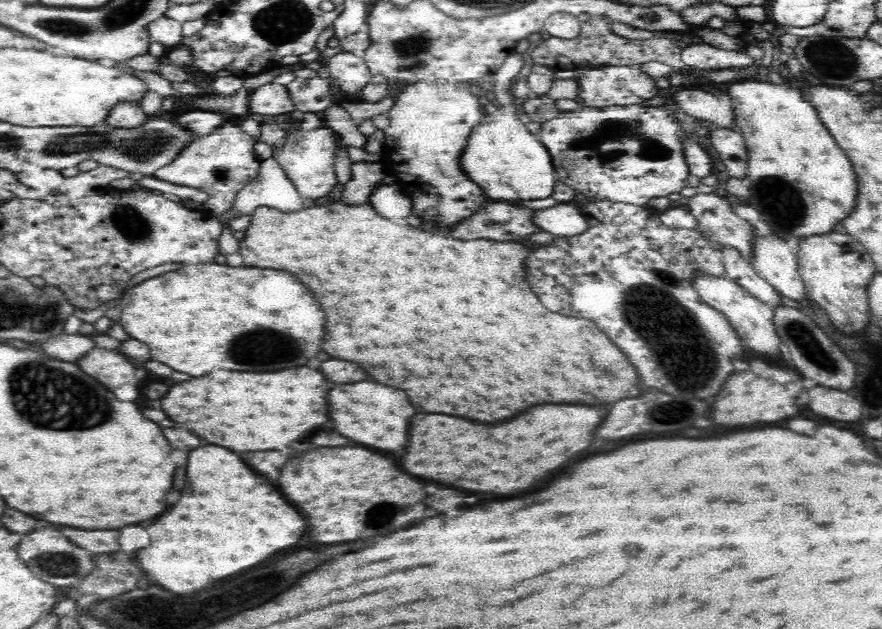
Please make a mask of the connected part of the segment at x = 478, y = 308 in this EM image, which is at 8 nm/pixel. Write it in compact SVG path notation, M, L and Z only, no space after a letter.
M341 199L327 205L313 205L290 212L282 212L269 206L258 206L250 216L250 225L245 230L245 237L239 241L238 252L240 256L243 256L244 264L286 270L286 272L296 274L296 278L314 292L316 300L320 302L320 306L328 318L322 350L334 358L358 362L370 374L370 378L374 378L386 386L404 390L418 412L438 412L438 414L450 414L450 416L462 416L468 420L478 420L484 424L496 424L496 422L502 422L502 420L508 420L508 418L514 418L514 416L526 412L530 406L544 404L544 402L598 406L598 404L612 404L612 402L618 402L622 398L634 398L634 396L642 394L642 390L638 390L638 382L640 382L638 370L634 366L630 366L626 354L618 346L614 346L608 335L602 332L594 322L588 319L584 319L584 322L574 322L574 318L556 316L554 312L550 312L542 306L542 302L534 296L534 292L526 284L526 265L524 262L528 260L529 251L522 244L506 244L506 242L498 244L494 240L476 240L476 244L474 244L474 240L454 240L454 238L446 238L446 236L438 236L438 234L426 234L418 228L396 226L394 222L380 218L368 202L358 204L358 206L348 206Z

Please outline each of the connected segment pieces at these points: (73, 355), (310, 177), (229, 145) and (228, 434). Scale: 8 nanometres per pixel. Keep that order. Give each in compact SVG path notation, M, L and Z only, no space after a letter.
M64 333L54 338L48 338L46 342L40 344L42 352L50 358L64 360L64 362L76 362L82 358L86 352L90 352L95 344L87 335L79 333Z
M320 126L308 131L300 129L286 132L285 142L273 148L273 156L294 183L300 196L316 201L318 198L326 198L338 183L334 162L337 148L338 135L328 127Z
M228 121L210 134L196 137L196 140L192 140L184 147L170 164L158 168L153 176L174 184L203 190L209 196L203 205L204 210L218 216L228 208L232 208L236 195L250 180L258 176L262 160L254 155L256 142L256 138L246 134L240 128L240 124Z
M310 368L282 372L210 372L174 384L162 398L162 410L174 420L174 428L194 432L210 444L234 452L276 450L300 440L324 420L322 402L326 402L328 390L326 378Z

